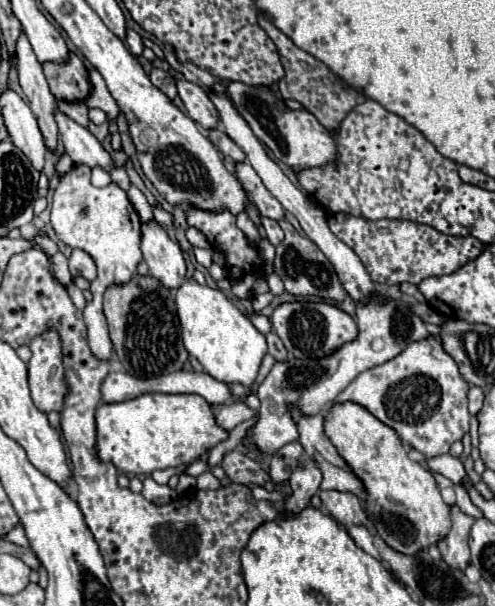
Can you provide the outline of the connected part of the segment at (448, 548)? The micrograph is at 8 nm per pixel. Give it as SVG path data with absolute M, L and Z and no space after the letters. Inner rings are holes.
M452 506L452 528L450 532L440 538L438 542L438 548L440 548L440 554L442 558L454 566L454 568L460 568L464 570L470 562L470 550L468 550L468 534L470 534L470 528L472 528L472 522L474 518L464 514L458 506Z

